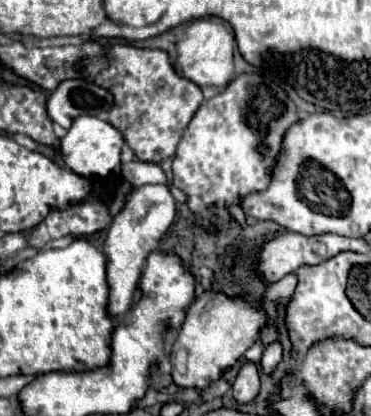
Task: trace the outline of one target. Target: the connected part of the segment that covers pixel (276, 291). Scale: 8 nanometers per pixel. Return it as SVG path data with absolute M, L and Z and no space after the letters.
M289 273L281 281L269 285L269 289L265 293L265 299L269 299L269 301L273 301L273 299L287 299L287 297L293 295L295 285L297 285L297 275Z

